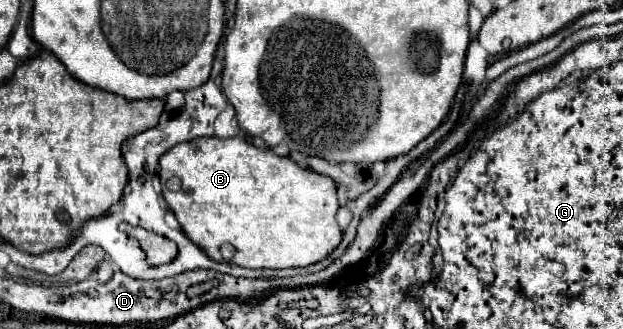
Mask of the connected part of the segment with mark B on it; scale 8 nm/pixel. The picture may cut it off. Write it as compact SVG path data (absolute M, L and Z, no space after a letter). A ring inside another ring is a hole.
M201 137L191 143L173 147L159 161L159 179L163 185L163 197L169 209L177 215L185 235L213 259L219 259L219 247L223 243L231 243L237 249L231 263L239 267L307 267L323 261L329 253L333 253L333 249L337 249L343 239L343 231L335 221L339 209L335 181L311 169L299 167L289 157L259 149L241 137ZM171 179L179 181L177 189L169 187Z

